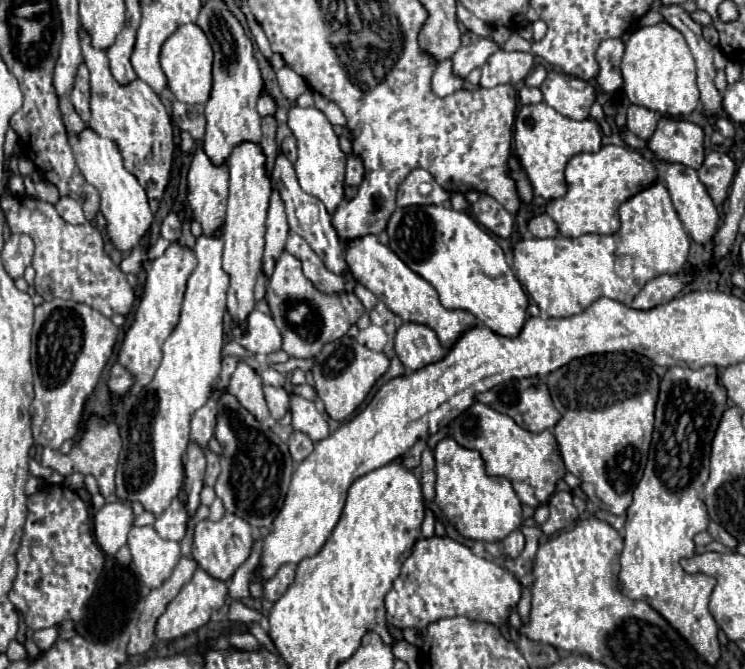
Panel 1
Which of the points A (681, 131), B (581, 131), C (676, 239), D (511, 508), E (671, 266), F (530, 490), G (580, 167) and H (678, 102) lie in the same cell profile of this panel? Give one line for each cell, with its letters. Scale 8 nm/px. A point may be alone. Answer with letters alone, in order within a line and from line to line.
A
B
C E
D
F
G
H

